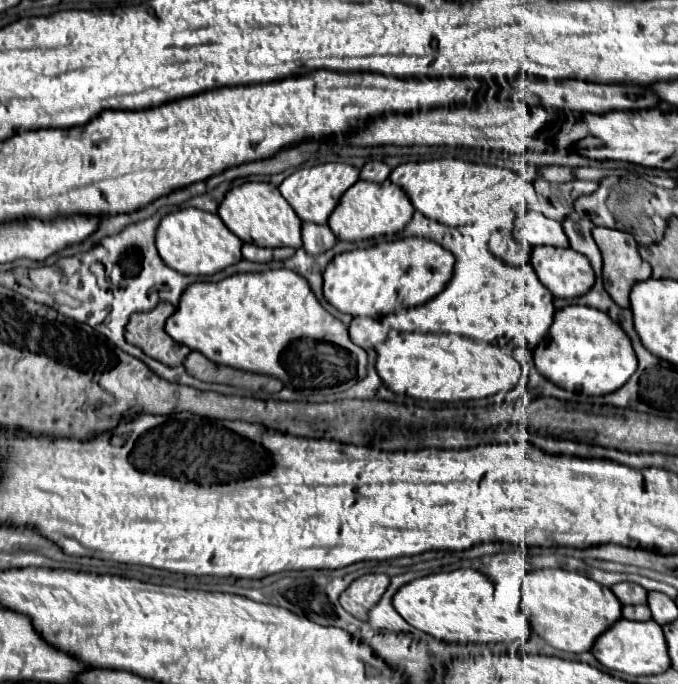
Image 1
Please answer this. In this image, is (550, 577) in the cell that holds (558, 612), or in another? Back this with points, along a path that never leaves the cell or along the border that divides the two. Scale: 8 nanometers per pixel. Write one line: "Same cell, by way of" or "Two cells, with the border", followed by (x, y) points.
Same cell, by way of (549, 598)

